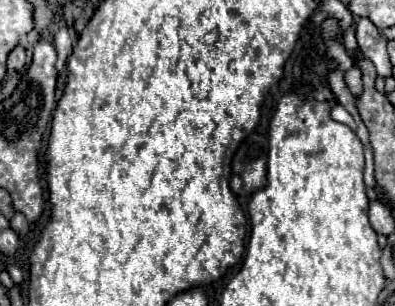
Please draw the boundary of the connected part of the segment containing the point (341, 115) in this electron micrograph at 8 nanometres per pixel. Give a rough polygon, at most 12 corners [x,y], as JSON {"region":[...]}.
{"region":[[343,105],[331,109],[331,117],[357,131],[353,117]]}

